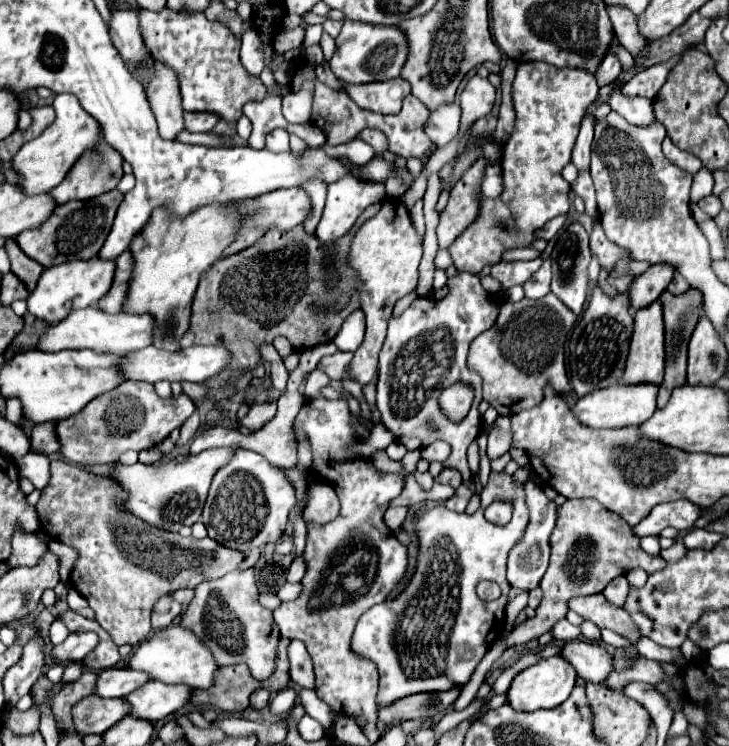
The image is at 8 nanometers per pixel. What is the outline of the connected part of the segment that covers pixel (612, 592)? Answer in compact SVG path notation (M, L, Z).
M619 576L619 578L611 580L607 584L607 588L603 590L603 596L607 598L607 602L611 602L615 608L623 608L625 600L627 600L627 594L629 594L629 584L627 584L625 576Z

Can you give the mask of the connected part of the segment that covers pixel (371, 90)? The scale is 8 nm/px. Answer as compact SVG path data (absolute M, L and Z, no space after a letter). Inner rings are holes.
M399 76L385 82L369 82L357 86L347 84L345 90L351 96L351 100L361 108L369 108L381 114L395 114L399 112L403 98L411 92L411 86L407 84L407 80Z

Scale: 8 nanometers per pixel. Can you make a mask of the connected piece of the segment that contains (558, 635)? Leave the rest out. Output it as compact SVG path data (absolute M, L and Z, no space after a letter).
M559 620L559 624L555 624L555 628L553 628L553 634L555 634L555 640L565 640L565 642L581 638L581 630L577 626L569 624L567 620Z

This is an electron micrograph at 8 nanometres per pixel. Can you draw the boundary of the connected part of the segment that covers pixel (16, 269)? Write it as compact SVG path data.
M13 238L5 240L5 250L11 260L11 272L17 278L21 278L29 290L33 290L39 280L39 274L43 272L43 266L39 262L31 260L29 256L25 256L25 252L19 248L19 244Z

